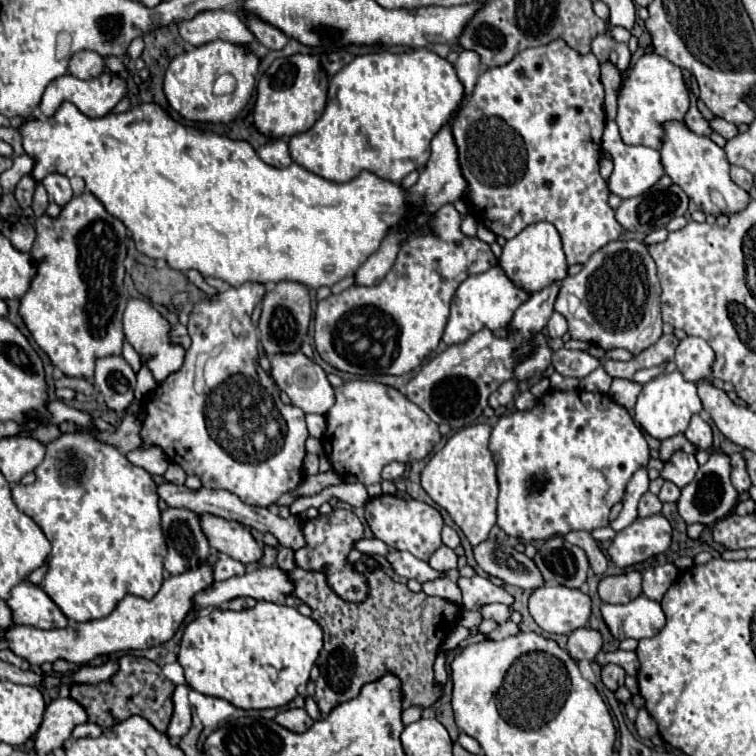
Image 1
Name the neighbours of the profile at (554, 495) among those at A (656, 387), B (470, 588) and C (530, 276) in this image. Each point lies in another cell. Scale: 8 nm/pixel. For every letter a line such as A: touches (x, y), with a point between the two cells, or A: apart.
A: touches (636, 423)
B: apart
C: apart

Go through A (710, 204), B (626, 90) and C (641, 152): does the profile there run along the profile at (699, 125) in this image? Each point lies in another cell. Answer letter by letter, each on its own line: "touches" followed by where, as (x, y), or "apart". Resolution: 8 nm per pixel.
A: touches (693, 131)
B: touches (689, 100)
C: apart

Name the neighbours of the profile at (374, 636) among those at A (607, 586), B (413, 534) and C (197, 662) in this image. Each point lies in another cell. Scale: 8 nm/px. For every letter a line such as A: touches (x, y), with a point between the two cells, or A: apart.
A: apart
B: apart
C: touches (323, 636)

